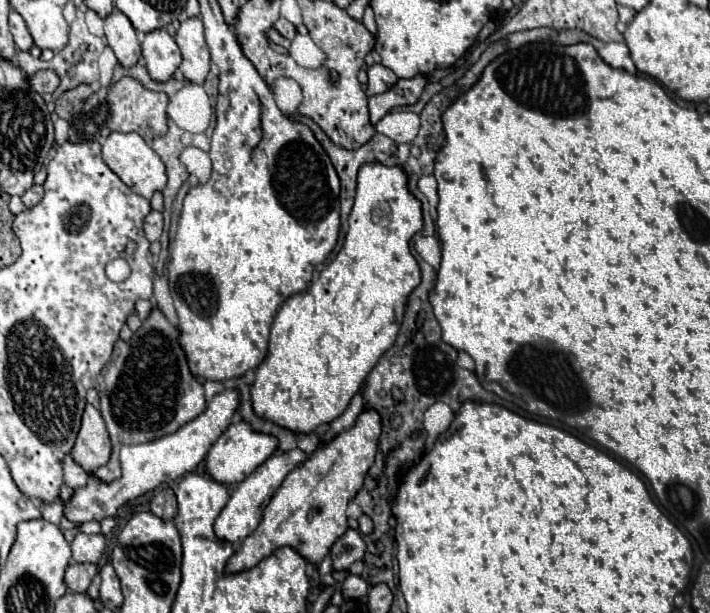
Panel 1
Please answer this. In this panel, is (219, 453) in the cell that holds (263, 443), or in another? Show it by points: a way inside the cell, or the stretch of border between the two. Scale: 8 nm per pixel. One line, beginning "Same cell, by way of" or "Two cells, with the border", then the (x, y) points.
Same cell, by way of (256, 441), (238, 454)

